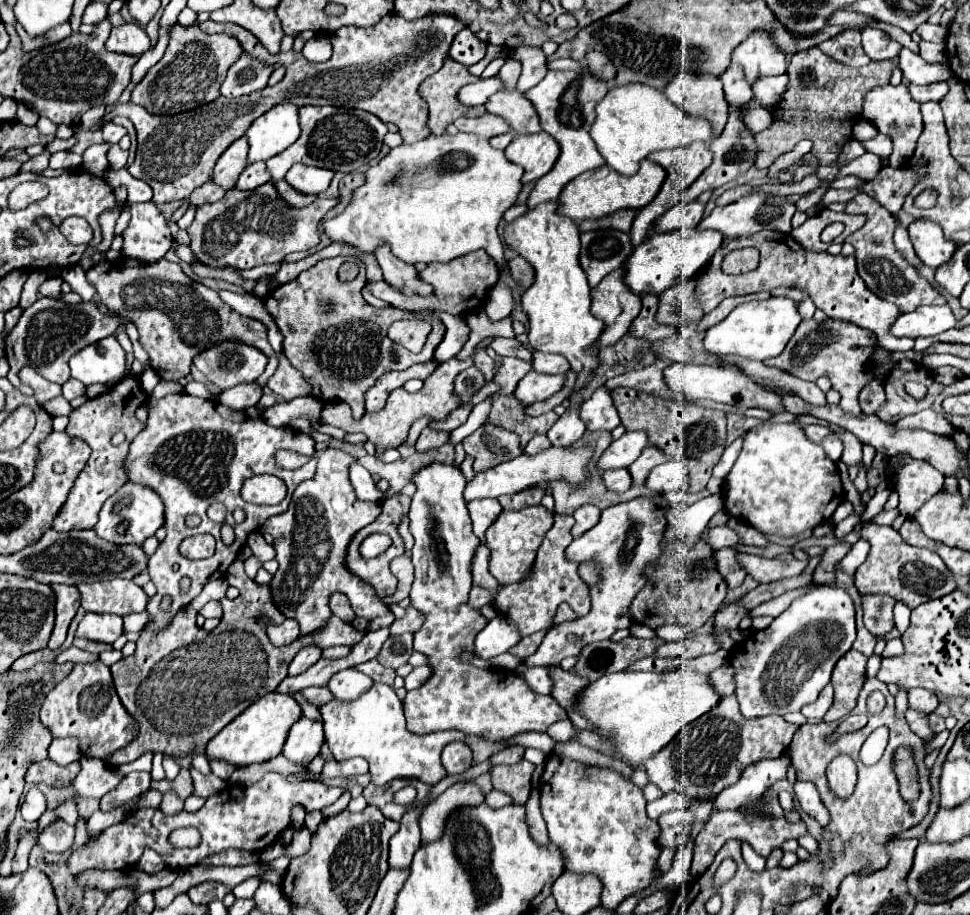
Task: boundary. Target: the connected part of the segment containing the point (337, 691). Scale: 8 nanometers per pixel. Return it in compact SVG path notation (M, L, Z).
M344 669L344 671L338 671L330 679L328 689L332 691L334 699L338 699L338 701L354 701L356 697L366 693L372 685L374 685L374 681L368 675L354 671L354 669Z

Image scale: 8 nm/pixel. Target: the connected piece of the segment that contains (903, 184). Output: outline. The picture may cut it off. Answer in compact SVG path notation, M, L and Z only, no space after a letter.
M884 167L880 175L872 181L866 181L860 191L872 195L882 207L886 207L892 215L898 215L908 191L916 185L918 173L910 169L894 169Z

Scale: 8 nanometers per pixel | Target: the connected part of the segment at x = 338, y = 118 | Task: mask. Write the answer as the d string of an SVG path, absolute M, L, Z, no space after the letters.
M312 105L300 107L300 129L302 133L296 143L292 143L284 153L266 161L272 181L284 179L286 171L294 163L304 163L304 165L314 165L344 173L358 171L378 157L382 139L388 133L388 127L368 111L346 109L346 107L312 107Z

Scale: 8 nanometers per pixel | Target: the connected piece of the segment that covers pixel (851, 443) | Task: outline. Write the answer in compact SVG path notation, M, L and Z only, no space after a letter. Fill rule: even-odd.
M840 429L836 431L838 437L842 439L844 443L844 453L842 453L842 461L846 465L862 465L862 443L848 431Z

